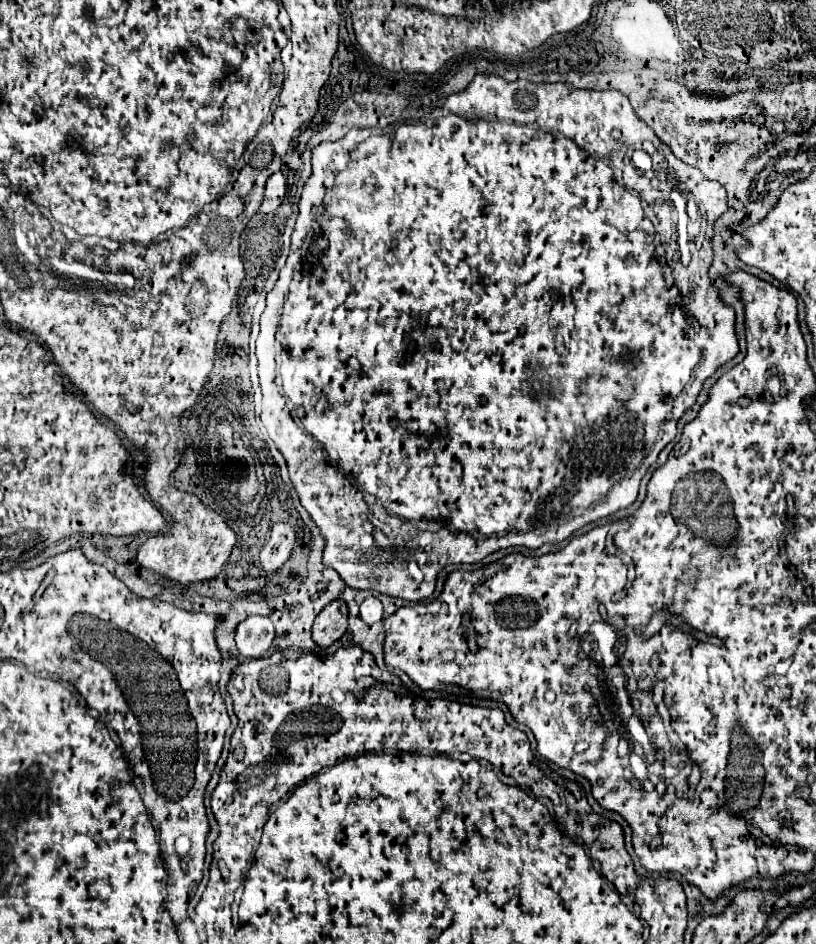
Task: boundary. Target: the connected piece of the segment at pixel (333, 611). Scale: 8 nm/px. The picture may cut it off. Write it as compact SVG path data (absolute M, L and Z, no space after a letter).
M334 600L316 616L312 626L312 640L322 648L332 646L336 640L342 638L346 626L348 626L348 606L344 600Z

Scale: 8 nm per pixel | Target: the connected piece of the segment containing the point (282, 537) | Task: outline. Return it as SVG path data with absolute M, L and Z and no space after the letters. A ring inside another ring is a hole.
M278 522L272 526L270 540L260 552L260 568L266 574L276 574L282 564L290 558L296 544L296 532L288 522Z

